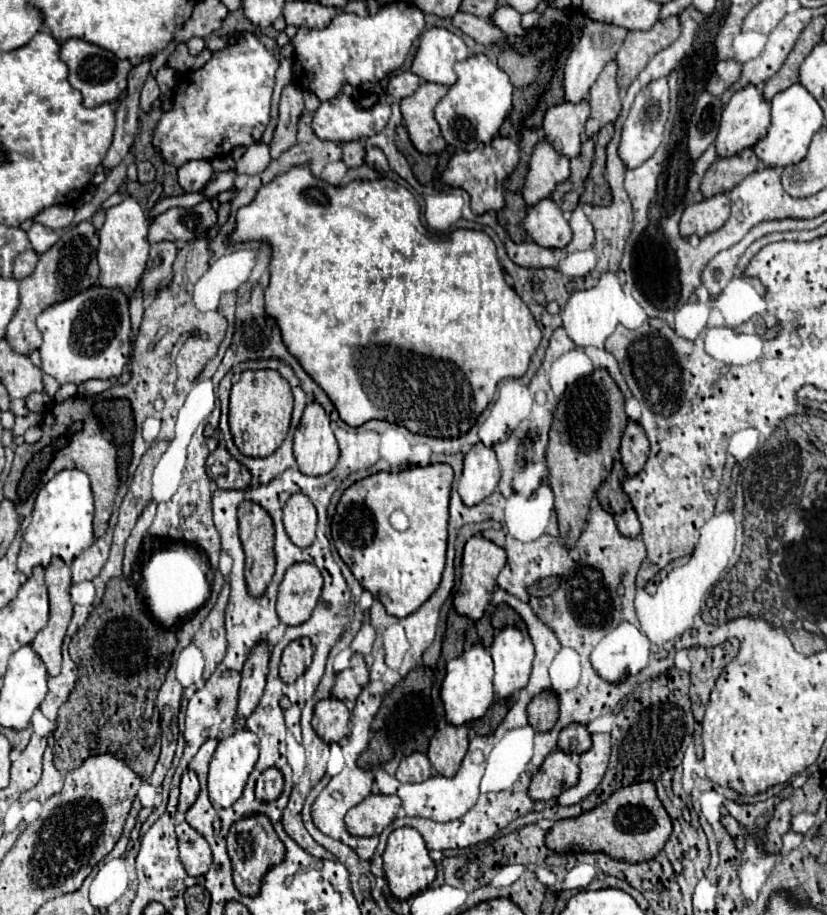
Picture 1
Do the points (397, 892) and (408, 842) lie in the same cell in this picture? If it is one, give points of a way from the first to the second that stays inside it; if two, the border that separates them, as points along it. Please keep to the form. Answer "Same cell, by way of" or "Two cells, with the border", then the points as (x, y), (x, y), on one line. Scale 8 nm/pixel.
Same cell, by way of (403, 887)

